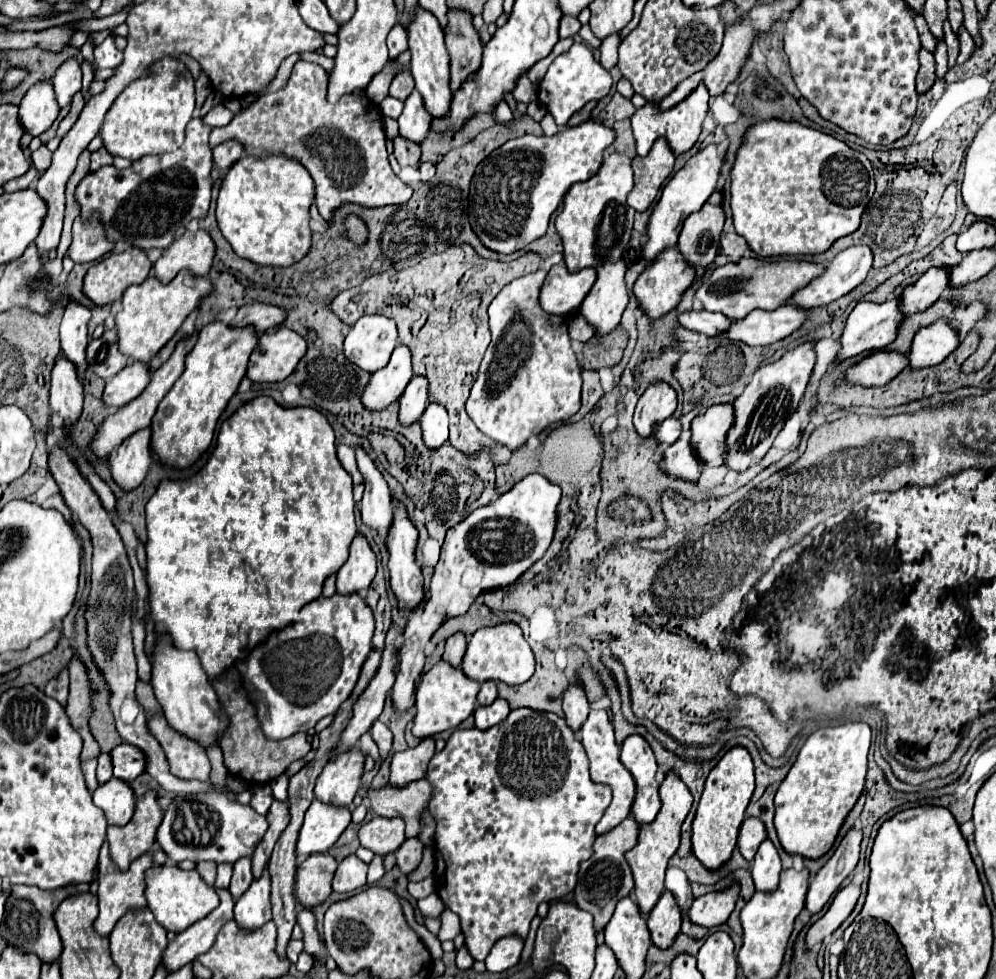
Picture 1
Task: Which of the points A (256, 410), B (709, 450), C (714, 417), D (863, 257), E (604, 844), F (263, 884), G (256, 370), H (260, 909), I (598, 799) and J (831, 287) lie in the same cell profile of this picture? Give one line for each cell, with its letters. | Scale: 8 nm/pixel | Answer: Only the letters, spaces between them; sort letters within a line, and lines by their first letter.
A
B C
D J
E
F H
G
I

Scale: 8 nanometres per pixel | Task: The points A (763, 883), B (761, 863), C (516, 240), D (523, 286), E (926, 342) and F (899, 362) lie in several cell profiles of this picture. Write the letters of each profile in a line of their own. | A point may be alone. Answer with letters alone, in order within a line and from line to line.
A B
C
D
E
F

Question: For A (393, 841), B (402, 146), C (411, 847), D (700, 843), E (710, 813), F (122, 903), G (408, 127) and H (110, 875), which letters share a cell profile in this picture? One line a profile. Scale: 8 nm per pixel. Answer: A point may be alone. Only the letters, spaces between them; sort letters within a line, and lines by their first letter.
A
B
C
D E
F H
G

